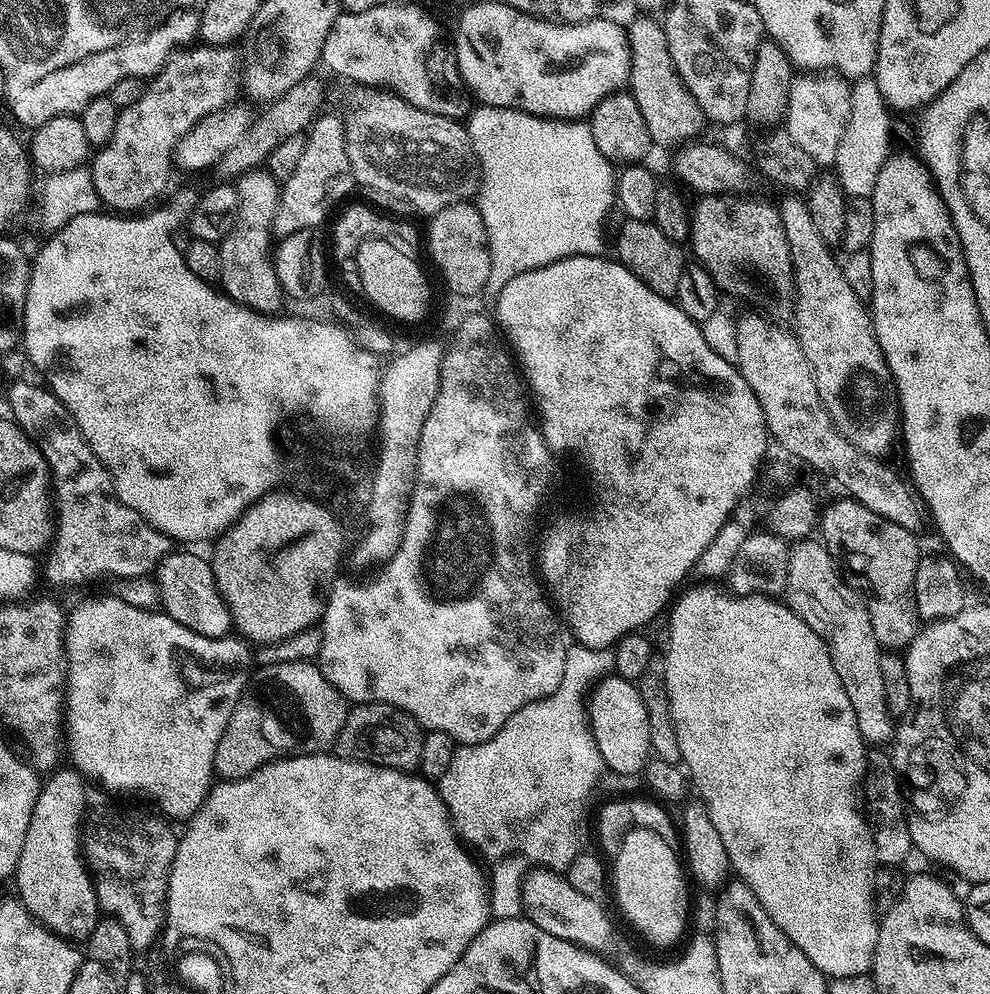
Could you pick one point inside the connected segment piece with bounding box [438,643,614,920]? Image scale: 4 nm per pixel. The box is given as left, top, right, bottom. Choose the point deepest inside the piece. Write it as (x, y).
(517, 799)

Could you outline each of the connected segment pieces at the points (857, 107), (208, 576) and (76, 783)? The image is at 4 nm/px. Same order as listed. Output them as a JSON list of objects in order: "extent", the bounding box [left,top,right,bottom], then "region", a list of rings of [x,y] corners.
[{"extent":[834,78,892,197],"region":[[[860,78],[852,84],[852,109],[846,134],[842,134],[842,146],[834,165],[834,174],[844,188],[844,195],[871,197],[877,176],[890,159],[888,153],[888,127],[892,120],[888,117],[889,105],[875,79]]]},{"extent":[154,550,233,638],"region":[[[174,550],[160,563],[154,579],[160,587],[163,611],[167,612],[170,618],[174,618],[174,622],[210,638],[227,636],[233,631],[231,610],[216,585],[212,565],[205,557],[203,560],[192,552]]]},{"extent":[15,767,102,942],"region":[[[67,767],[53,771],[49,775],[53,776],[43,781],[34,802],[34,814],[30,814],[26,842],[16,867],[15,895],[26,905],[29,914],[51,932],[65,940],[84,942],[101,923],[102,913],[96,897],[96,882],[82,851],[82,836],[80,840],[80,827],[88,808],[89,785],[75,767]]]}]

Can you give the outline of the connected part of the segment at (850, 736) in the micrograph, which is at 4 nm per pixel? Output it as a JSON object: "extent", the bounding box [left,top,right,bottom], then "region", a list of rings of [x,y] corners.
{"extent":[662,584,878,978],"region":[[[696,584],[693,588],[687,588],[685,587],[675,597],[674,603],[667,613],[667,616],[669,615],[668,649],[663,649],[662,655],[664,658],[666,694],[670,702],[670,714],[674,722],[674,730],[678,734],[680,759],[683,767],[686,769],[687,775],[690,777],[691,787],[695,791],[696,788],[700,791],[699,799],[706,806],[706,810],[710,814],[710,822],[714,822],[714,827],[716,827],[718,835],[722,838],[722,846],[726,846],[726,854],[728,855],[728,863],[731,871],[739,879],[744,880],[746,886],[750,886],[750,890],[754,890],[758,902],[762,902],[762,906],[766,910],[766,914],[770,914],[774,926],[778,926],[778,930],[782,930],[782,934],[786,934],[786,938],[790,938],[790,942],[794,942],[794,946],[798,946],[798,950],[802,950],[802,954],[806,954],[806,958],[810,958],[810,962],[814,962],[814,966],[818,966],[818,970],[824,973],[825,977],[835,978],[838,976],[865,975],[871,969],[874,950],[878,942],[878,913],[872,906],[872,877],[874,875],[876,855],[872,849],[872,831],[868,829],[867,819],[863,811],[858,807],[858,785],[864,779],[864,769],[866,767],[866,741],[864,741],[862,734],[858,730],[858,718],[854,718],[854,706],[850,706],[850,698],[846,695],[845,688],[842,687],[842,678],[838,678],[838,670],[834,670],[834,662],[830,658],[830,650],[826,646],[826,642],[822,642],[822,638],[818,638],[818,634],[814,634],[814,630],[810,630],[810,626],[806,626],[806,622],[802,622],[802,618],[799,617],[793,608],[789,608],[783,599],[775,596],[738,596],[731,591],[725,590],[723,587],[721,587],[722,589],[715,588],[712,584]]]}

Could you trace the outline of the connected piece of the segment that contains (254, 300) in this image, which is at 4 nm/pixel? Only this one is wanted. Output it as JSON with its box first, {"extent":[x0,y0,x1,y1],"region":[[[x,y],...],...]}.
{"extent":[219,170,286,314],"region":[[[257,170],[255,172],[245,172],[239,177],[238,183],[235,185],[240,195],[240,206],[238,208],[238,218],[236,225],[232,227],[232,232],[224,240],[219,243],[220,253],[222,254],[222,278],[220,284],[225,296],[229,296],[231,300],[237,300],[240,304],[245,304],[252,312],[261,314],[276,314],[285,307],[286,297],[284,289],[280,287],[278,282],[278,274],[276,273],[276,262],[272,255],[274,252],[274,218],[278,214],[278,206],[280,205],[280,189],[281,185],[266,170]]]}

